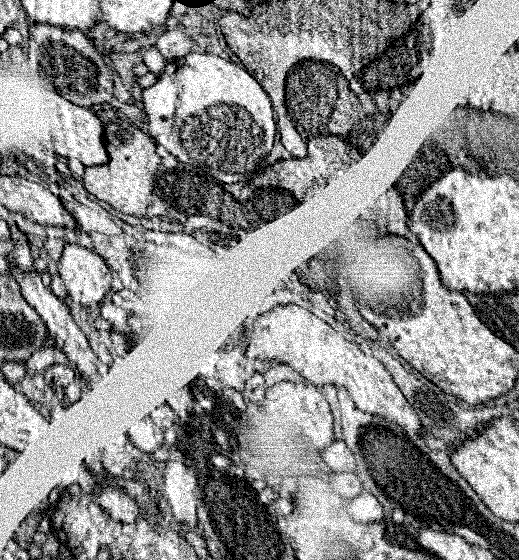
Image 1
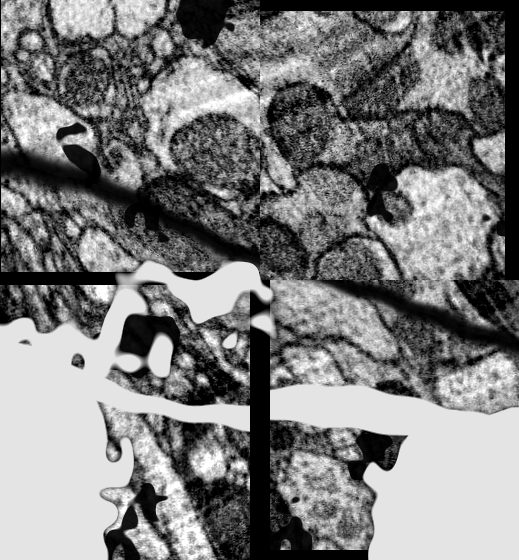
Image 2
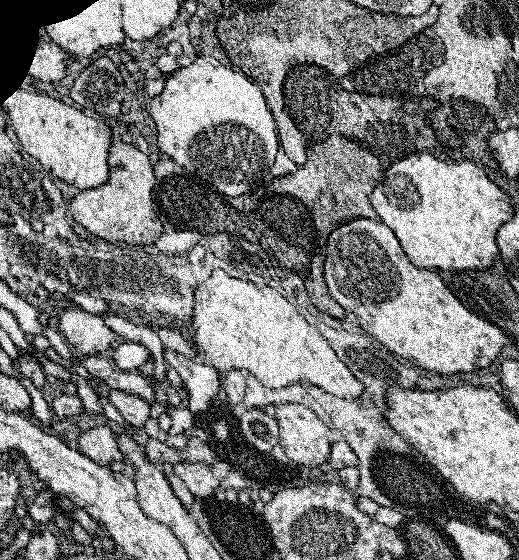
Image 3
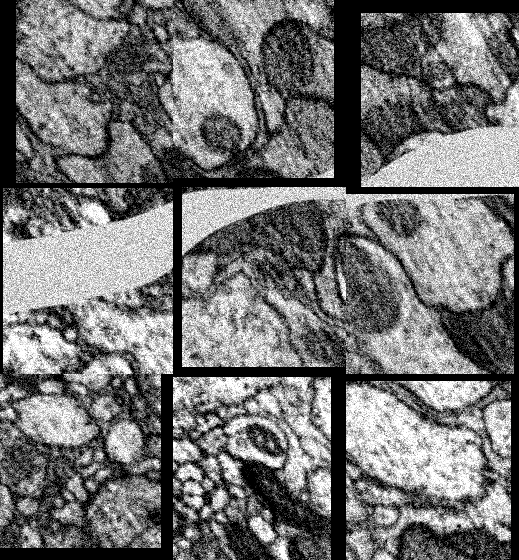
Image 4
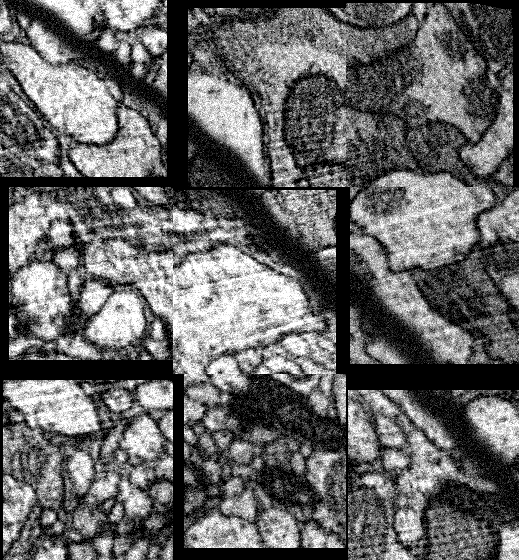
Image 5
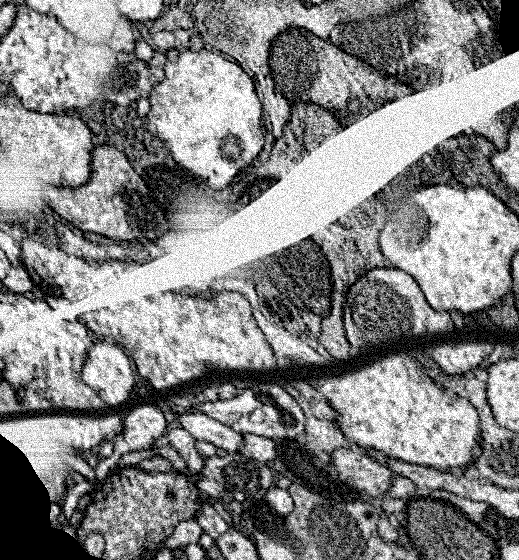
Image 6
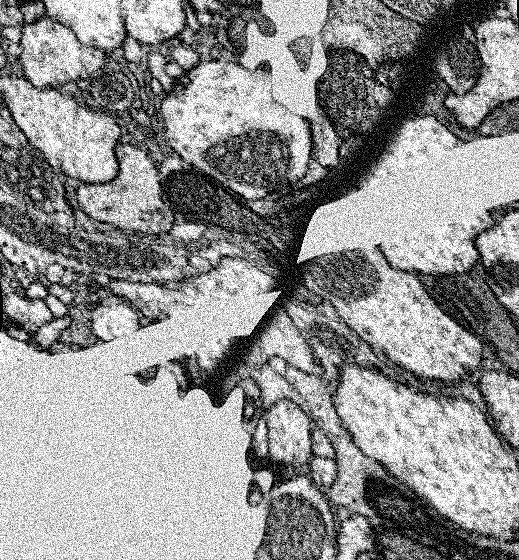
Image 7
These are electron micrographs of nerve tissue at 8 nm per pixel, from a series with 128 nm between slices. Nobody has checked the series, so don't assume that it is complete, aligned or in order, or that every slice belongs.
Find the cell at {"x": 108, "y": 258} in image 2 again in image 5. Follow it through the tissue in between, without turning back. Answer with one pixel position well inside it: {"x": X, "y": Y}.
{"x": 123, "y": 322}

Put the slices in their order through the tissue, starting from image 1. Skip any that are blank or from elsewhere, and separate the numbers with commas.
1, 2, 3, 7, 5, 4, 6

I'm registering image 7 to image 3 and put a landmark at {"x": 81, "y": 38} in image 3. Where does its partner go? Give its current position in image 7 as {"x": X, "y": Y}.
{"x": 86, "y": 33}

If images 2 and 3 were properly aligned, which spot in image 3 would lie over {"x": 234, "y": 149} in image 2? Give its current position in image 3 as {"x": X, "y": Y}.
{"x": 240, "y": 146}

